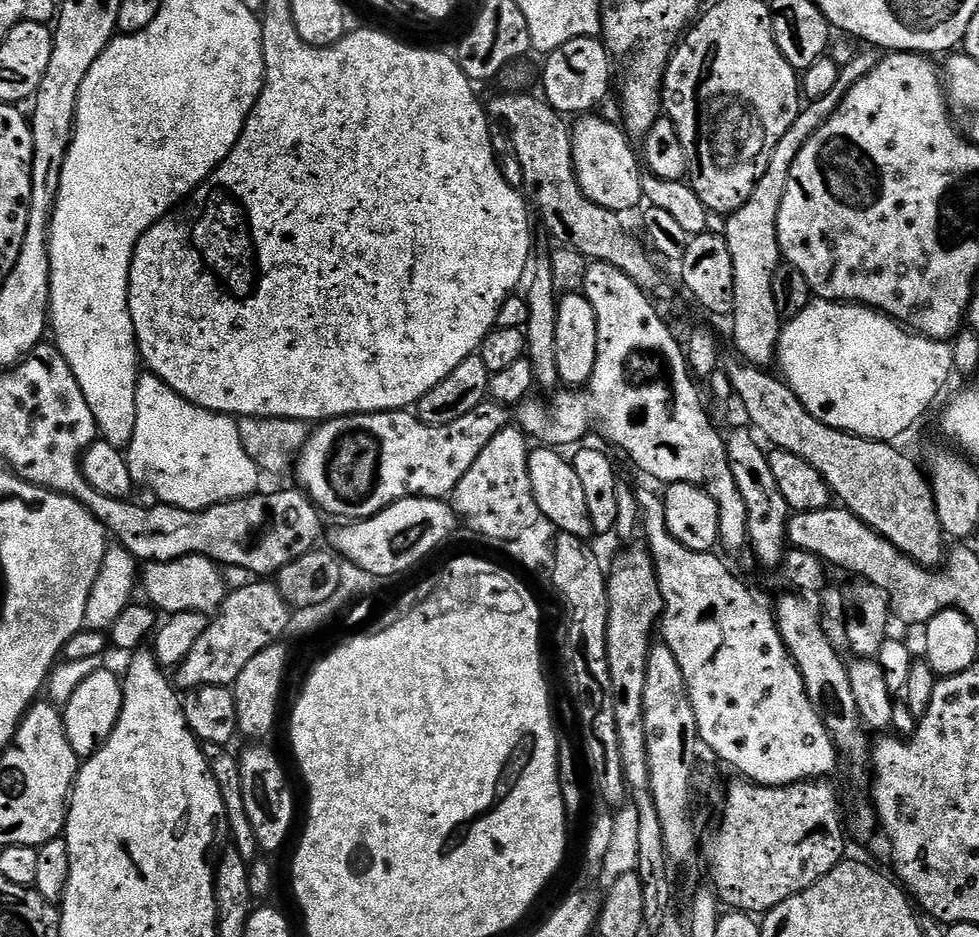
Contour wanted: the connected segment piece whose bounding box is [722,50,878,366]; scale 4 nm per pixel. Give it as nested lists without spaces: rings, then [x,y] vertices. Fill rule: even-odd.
[[[857,51],[850,63],[841,67],[838,82],[830,89],[830,94],[817,100],[808,100],[800,109],[800,113],[790,122],[790,130],[782,134],[778,146],[774,146],[774,154],[770,154],[770,162],[766,166],[766,174],[758,178],[750,198],[739,210],[727,217],[728,225],[722,228],[722,235],[730,246],[730,258],[734,262],[734,306],[730,313],[732,320],[732,340],[741,352],[743,359],[749,364],[768,366],[776,360],[776,347],[780,345],[780,329],[782,321],[778,314],[778,306],[774,306],[774,274],[782,263],[780,243],[778,242],[778,210],[782,206],[782,194],[786,194],[786,182],[790,178],[790,166],[794,166],[794,158],[810,142],[810,138],[834,114],[834,110],[846,98],[846,94],[859,80],[866,78],[870,70],[874,70],[878,56],[875,51]]]

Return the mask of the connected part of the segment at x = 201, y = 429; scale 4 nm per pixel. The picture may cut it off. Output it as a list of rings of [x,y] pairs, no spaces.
[[[151,374],[141,375],[137,379],[134,406],[134,438],[126,449],[130,474],[139,487],[141,484],[149,488],[159,503],[182,510],[202,511],[218,503],[253,495],[261,487],[260,467],[252,461],[250,454],[246,454],[246,450],[242,450],[242,434],[238,434],[238,423],[233,417],[192,404],[179,396],[169,384]]]

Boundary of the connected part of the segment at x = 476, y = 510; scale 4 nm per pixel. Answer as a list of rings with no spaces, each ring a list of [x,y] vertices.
[[[519,426],[506,427],[486,442],[486,450],[482,450],[482,454],[474,458],[474,466],[462,474],[456,489],[452,491],[450,503],[457,517],[463,523],[465,520],[478,535],[488,540],[510,542],[542,519],[530,486],[529,451],[530,440],[524,431]]]

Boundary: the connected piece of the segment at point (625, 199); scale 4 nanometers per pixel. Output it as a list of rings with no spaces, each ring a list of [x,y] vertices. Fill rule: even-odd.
[[[584,114],[575,125],[571,125],[572,134],[572,157],[574,158],[574,170],[578,178],[578,186],[590,202],[602,206],[606,210],[617,214],[625,214],[631,208],[639,209],[644,200],[642,190],[642,164],[638,157],[638,152],[632,149],[633,141],[619,123],[604,119],[598,114]]]

